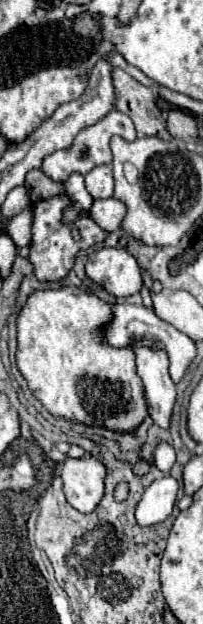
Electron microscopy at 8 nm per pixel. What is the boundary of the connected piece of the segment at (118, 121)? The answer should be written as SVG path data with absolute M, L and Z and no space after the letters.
M117 109L109 111L109 115L105 115L103 119L99 119L95 125L83 129L83 131L75 137L75 141L73 141L73 145L69 147L69 151L55 151L53 155L47 155L47 157L43 159L41 171L43 171L49 179L59 181L59 183L65 183L65 181L69 179L71 173L87 175L93 167L111 163L113 157L111 157L109 141L111 141L113 135L119 135L119 137L123 137L125 141L133 141L133 139L135 139L135 127L133 127L133 121L131 121L125 113L121 113L121 111L117 111Z

